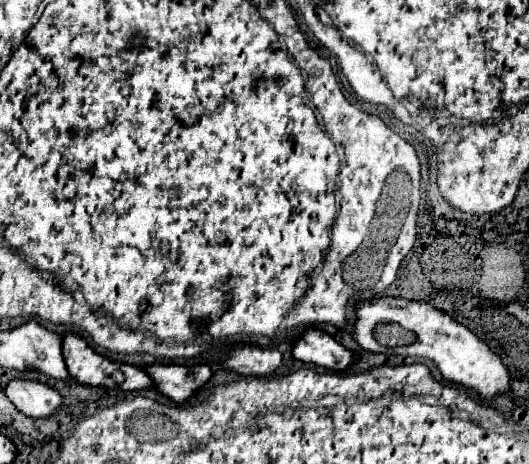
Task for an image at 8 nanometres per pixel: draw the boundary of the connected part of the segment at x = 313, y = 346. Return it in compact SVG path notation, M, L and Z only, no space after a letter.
M306 328L292 346L292 356L302 362L324 366L330 370L344 370L354 362L354 354L338 344L330 334Z

